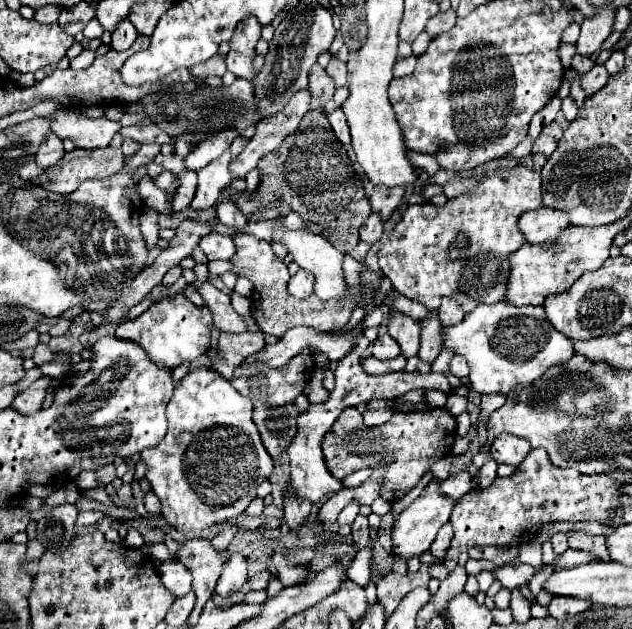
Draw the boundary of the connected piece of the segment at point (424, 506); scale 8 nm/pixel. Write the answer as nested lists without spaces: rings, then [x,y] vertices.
[[[431,478],[431,482],[423,488],[421,496],[411,502],[409,508],[401,512],[401,516],[393,524],[393,556],[401,556],[403,560],[409,560],[411,556],[419,556],[421,552],[429,550],[431,542],[435,540],[439,528],[449,522],[449,516],[457,504],[457,500],[451,500],[449,496],[443,496],[439,492],[439,478]]]

